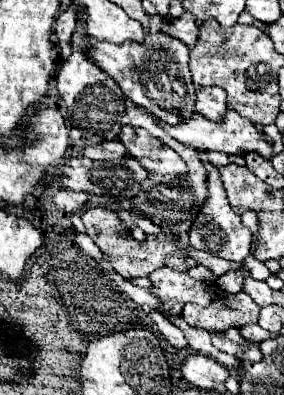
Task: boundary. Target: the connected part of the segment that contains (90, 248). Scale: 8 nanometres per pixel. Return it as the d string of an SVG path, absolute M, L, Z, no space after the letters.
M77 234L77 236L75 236L75 244L77 244L87 256L91 256L91 258L95 258L95 260L101 260L101 258L105 260L105 258L107 258L107 256L99 250L99 246L97 246L87 234Z

